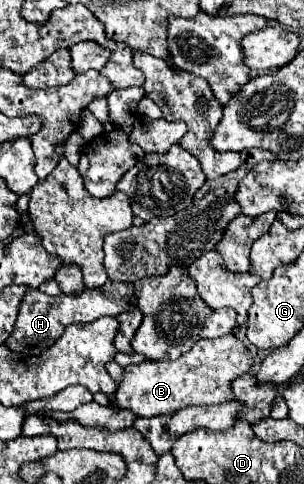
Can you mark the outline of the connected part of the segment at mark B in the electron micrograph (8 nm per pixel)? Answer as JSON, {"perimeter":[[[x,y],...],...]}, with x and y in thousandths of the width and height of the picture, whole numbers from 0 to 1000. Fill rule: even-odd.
{"perimeter":[[[766,688],[714,700],[661,700],[622,729],[576,746],[477,746],[464,754],[424,754],[378,824],[398,845],[431,845],[457,862],[576,853],[582,845],[628,837],[747,833],[773,824],[760,808],[766,787],[819,771],[826,758],[832,733]]]}

